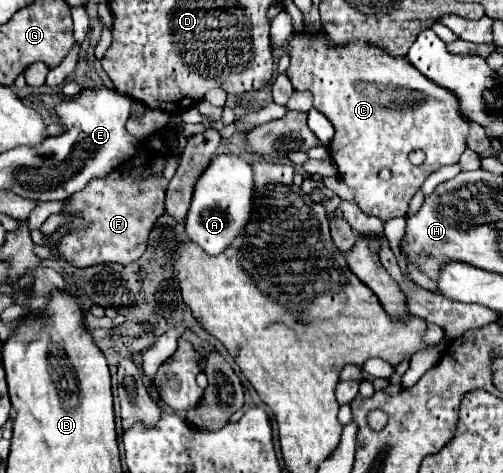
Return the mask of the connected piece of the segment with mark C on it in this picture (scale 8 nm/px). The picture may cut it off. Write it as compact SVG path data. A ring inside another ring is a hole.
M306 25L302 31L294 31L294 41L288 41L286 53L290 55L286 75L292 81L292 87L296 91L310 91L314 95L314 109L326 115L336 129L330 155L338 167L340 179L354 189L354 199L364 213L378 219L382 217L382 221L404 217L412 195L426 181L426 177L442 165L458 163L466 149L468 119L460 113L458 99L412 69L412 63L406 57L392 57L380 51L380 47L374 47L368 39L332 43L328 37L312 35ZM414 149L422 149L426 153L426 161L420 167L408 161L408 153ZM380 169L390 169L392 175L388 181L378 177Z

